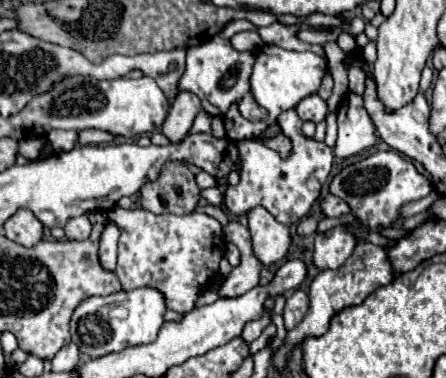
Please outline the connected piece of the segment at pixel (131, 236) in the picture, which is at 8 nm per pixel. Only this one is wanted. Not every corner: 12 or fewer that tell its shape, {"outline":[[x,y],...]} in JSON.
{"outline":[[144,208],[120,228],[122,288],[156,288],[194,308],[224,256],[222,226]]}

